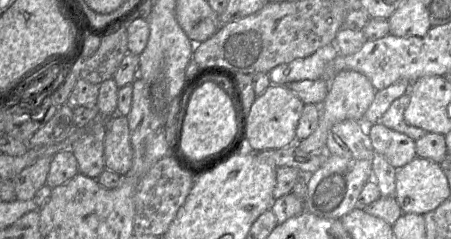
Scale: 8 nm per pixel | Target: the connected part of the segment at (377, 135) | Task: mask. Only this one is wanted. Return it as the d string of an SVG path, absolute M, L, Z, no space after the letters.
M381 123L368 125L366 129L374 151L382 154L396 169L402 168L417 157L416 141L406 134Z

